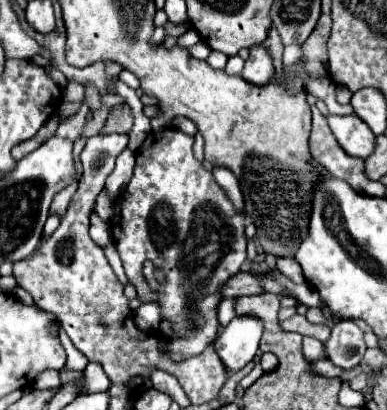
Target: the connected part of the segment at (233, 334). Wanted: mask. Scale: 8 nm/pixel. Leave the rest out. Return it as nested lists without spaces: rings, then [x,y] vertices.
[[[234,317],[214,341],[214,349],[228,373],[240,371],[248,365],[258,351],[262,335],[260,319],[256,317]]]

